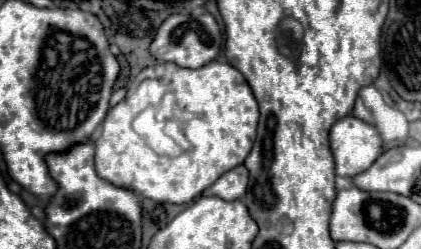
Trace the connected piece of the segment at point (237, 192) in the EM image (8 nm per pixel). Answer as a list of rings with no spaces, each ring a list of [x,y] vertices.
[[[239,165],[239,167],[227,171],[225,175],[221,175],[211,185],[211,191],[215,197],[227,199],[227,201],[241,199],[245,195],[245,189],[247,189],[247,179],[249,179],[249,171],[245,169],[245,165]]]

